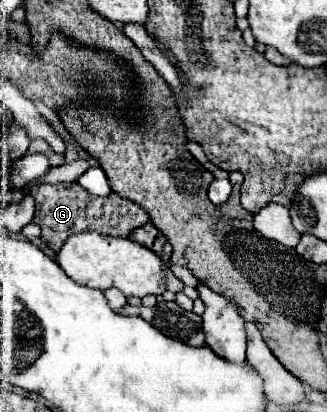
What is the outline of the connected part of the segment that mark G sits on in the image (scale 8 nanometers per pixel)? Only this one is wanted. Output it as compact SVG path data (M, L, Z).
M36 183L36 185L30 185L28 195L32 195L36 201L34 223L40 225L42 241L52 251L58 251L64 245L64 241L78 231L98 229L100 233L106 233L106 235L128 237L128 233L132 233L132 229L146 225L150 221L148 213L142 207L138 207L136 203L120 199L116 193L112 193L110 197L94 197L78 183L56 183L56 185Z

